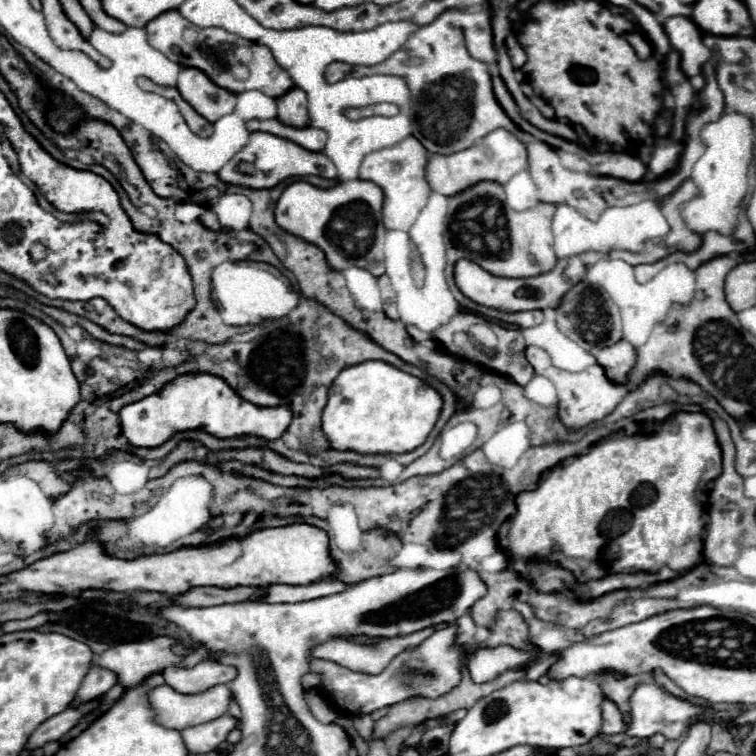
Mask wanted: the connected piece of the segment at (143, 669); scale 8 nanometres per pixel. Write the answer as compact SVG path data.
M167 636L121 643L103 652L93 664L105 664L105 668L113 668L113 672L121 676L119 682L129 688L151 674L165 670L165 664L181 660L181 656L171 652L173 644L175 640Z

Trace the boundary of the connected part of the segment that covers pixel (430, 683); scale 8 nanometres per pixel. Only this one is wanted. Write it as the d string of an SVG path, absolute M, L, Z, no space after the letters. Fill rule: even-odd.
M451 624L447 628L439 628L435 630L429 638L425 638L419 646L415 648L409 648L405 652L401 652L399 656L395 656L391 660L391 664L381 672L381 674L367 674L367 672L353 672L349 668L343 668L335 662L325 662L325 660L319 660L319 658L313 658L309 656L309 670L311 672L317 672L321 676L321 690L325 692L327 698L331 698L331 704L343 712L343 714L371 714L373 710L377 708L385 708L385 706L391 706L391 704L397 704L397 702L403 702L403 700L409 700L409 698L415 698L415 696L425 696L425 698L439 698L447 692L451 692L453 688L457 688L461 684L461 678L463 678L463 660L467 656L467 648L457 644L455 642L455 634L457 634L457 626Z

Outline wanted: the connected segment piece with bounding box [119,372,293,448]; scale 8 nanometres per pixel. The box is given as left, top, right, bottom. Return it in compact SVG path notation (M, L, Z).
M195 372L195 374L177 376L175 380L167 382L159 392L145 396L137 402L125 404L119 410L119 416L121 416L123 434L133 446L155 448L165 440L169 440L175 432L193 430L193 428L203 428L205 432L215 434L217 438L253 434L267 440L275 440L283 436L283 432L289 428L293 412L289 404L281 404L273 408L255 406L243 400L223 378L209 372Z

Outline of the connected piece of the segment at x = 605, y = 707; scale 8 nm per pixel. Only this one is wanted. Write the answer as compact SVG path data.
M603 698L601 710L603 710L603 728L601 728L601 732L605 732L605 734L621 732L623 716L621 716L617 704L613 700L609 700L609 698Z

